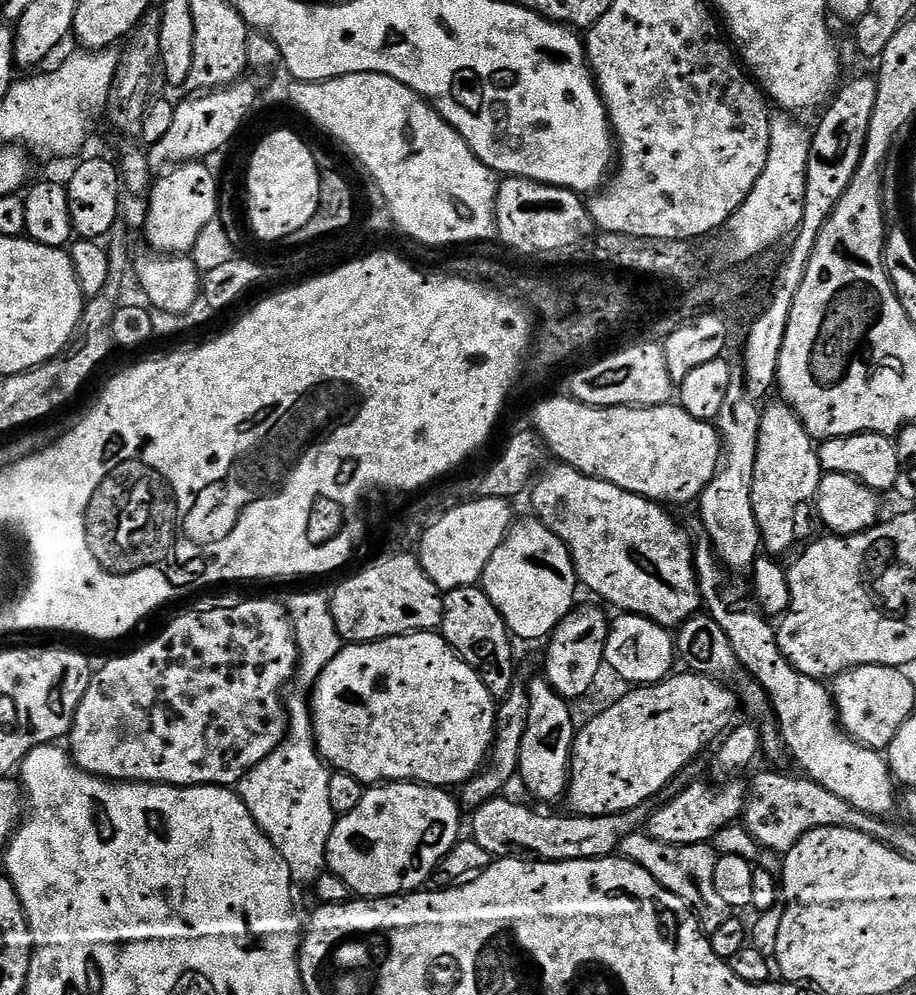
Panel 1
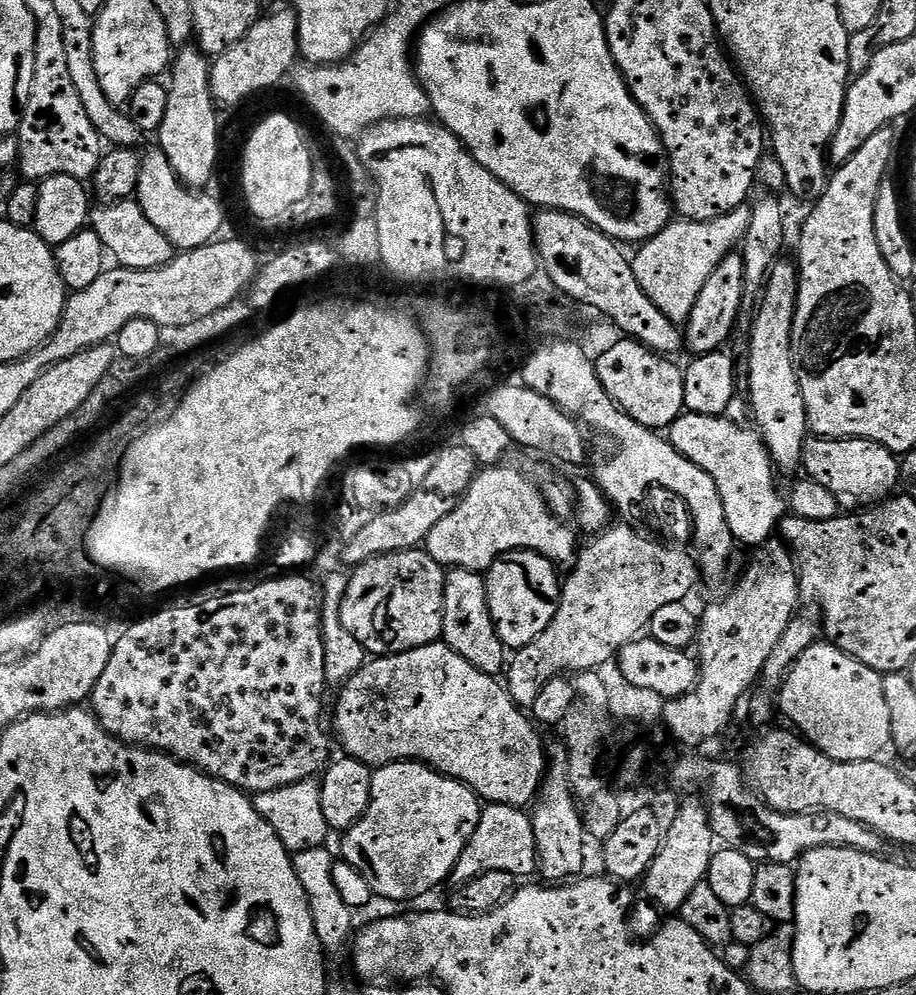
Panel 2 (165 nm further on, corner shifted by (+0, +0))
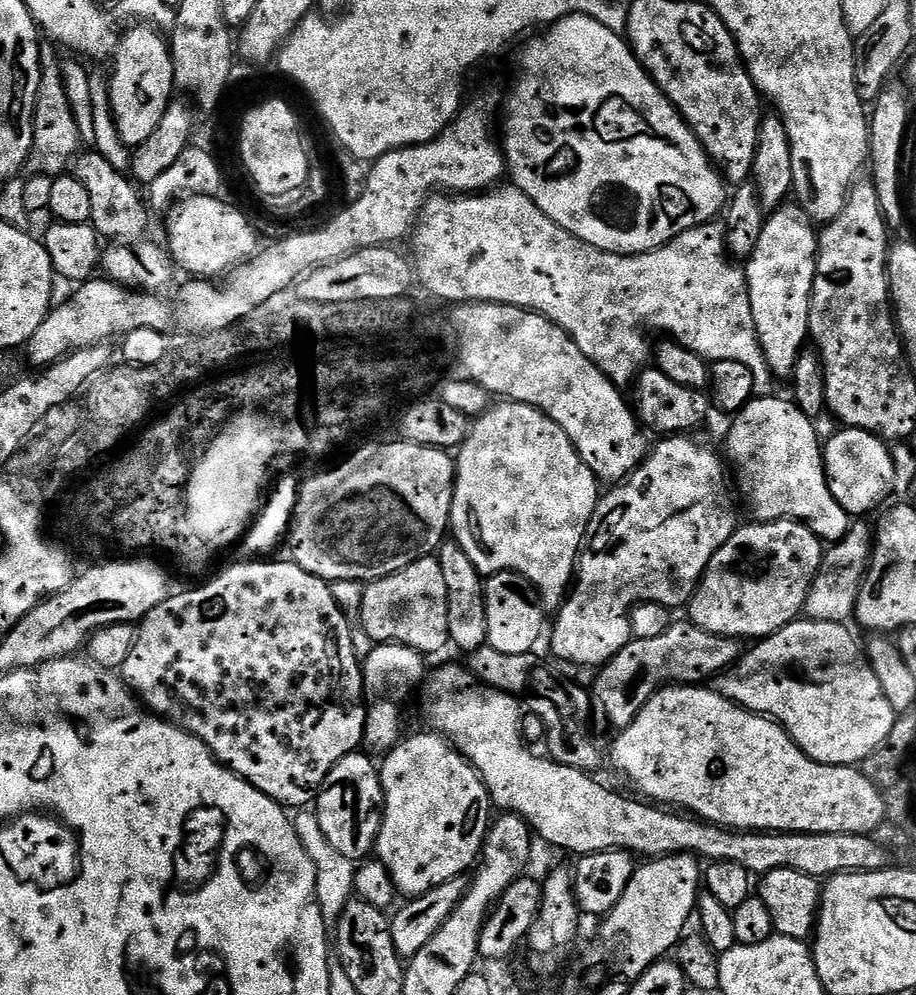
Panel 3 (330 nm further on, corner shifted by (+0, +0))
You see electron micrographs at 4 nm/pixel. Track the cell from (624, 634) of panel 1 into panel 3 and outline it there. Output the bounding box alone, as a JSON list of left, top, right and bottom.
[714,618,898,766]

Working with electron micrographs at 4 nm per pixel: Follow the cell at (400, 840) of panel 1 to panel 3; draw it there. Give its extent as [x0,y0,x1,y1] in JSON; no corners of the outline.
[374,730,494,898]

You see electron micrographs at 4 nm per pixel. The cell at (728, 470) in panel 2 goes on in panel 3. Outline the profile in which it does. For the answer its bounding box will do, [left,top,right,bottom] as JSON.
[726,394,853,545]

